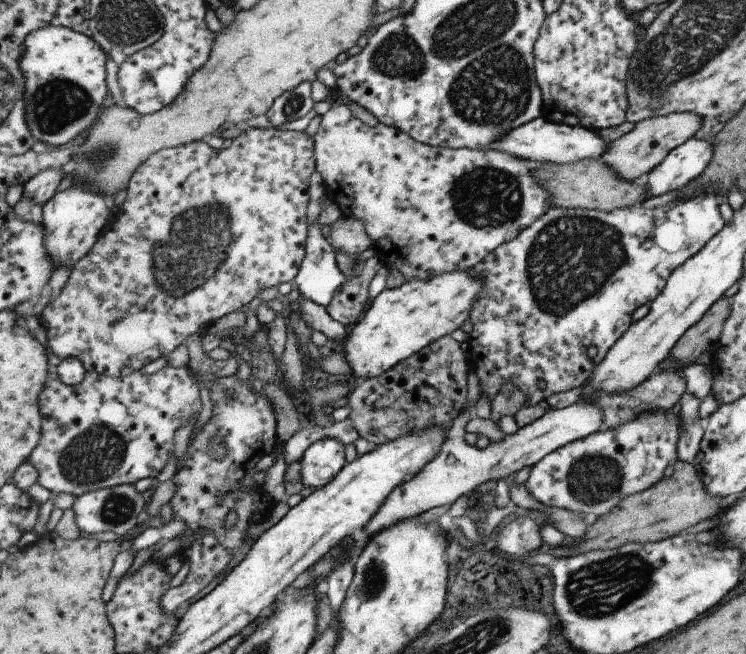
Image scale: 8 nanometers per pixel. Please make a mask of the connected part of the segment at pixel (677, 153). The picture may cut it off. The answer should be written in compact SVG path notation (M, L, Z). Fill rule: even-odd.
M689 137L683 144L672 148L649 172L643 176L642 183L646 186L647 196L659 196L671 192L671 190L679 190L690 183L695 177L699 178L704 171L707 163L710 162L712 148L707 141Z

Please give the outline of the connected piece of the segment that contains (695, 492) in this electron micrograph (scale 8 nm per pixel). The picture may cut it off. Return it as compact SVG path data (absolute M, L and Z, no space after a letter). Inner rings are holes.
M676 458L670 478L662 479L657 486L653 485L645 491L626 496L610 514L592 517L584 537L571 540L560 554L569 557L589 551L618 549L625 543L655 542L669 538L700 520L715 518L721 511L717 508L718 500L704 491L692 464Z

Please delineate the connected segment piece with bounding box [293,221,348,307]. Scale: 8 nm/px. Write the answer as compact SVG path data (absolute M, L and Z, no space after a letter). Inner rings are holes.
M317 221L308 226L306 257L293 284L306 298L328 307L337 288L348 278L341 270L337 252L323 230L324 226Z

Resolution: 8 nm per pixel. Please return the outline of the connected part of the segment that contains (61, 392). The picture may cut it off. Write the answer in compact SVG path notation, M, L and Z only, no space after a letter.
M166 365L160 371L152 375L144 374L143 372L132 372L127 376L109 376L108 374L101 374L97 371L86 371L83 380L76 385L65 384L60 378L59 374L55 373L46 380L46 386L43 387L41 398L39 398L41 406L42 420L42 439L38 447L31 453L29 462L38 468L39 478L38 483L51 492L51 494L58 495L59 493L69 493L74 497L98 491L106 488L118 487L119 485L134 485L135 482L143 480L143 478L157 478L161 474L161 470L167 464L169 454L175 450L175 442L173 436L177 434L177 430L181 426L185 426L192 418L193 414L199 409L197 382L193 381L187 366L175 368L175 366Z

